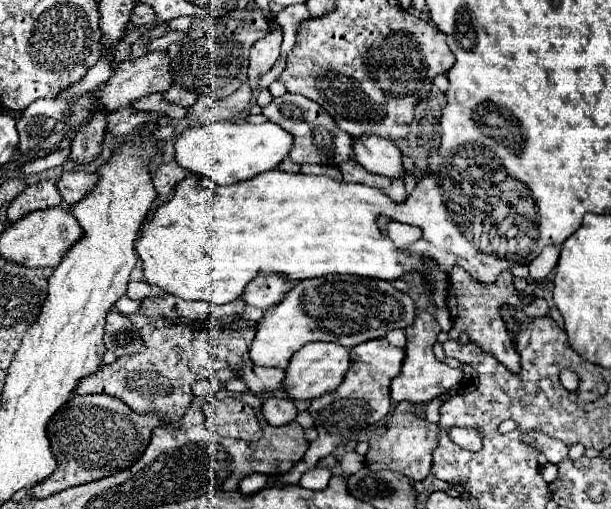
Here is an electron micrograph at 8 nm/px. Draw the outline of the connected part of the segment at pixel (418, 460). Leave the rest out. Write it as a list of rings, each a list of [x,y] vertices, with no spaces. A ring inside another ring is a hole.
[[[403,401],[397,405],[391,419],[387,421],[385,435],[373,437],[369,441],[369,451],[365,455],[365,463],[371,471],[389,469],[389,471],[403,473],[411,481],[421,481],[431,471],[431,463],[433,463],[431,453],[435,451],[437,443],[439,443],[439,425],[425,421],[425,425],[421,427],[421,417],[417,417],[415,405],[409,401]]]

